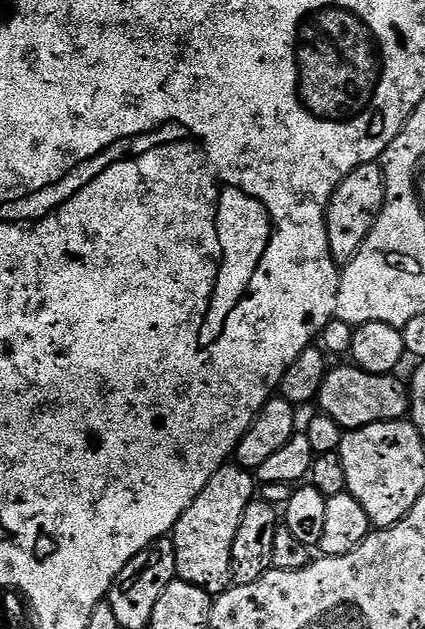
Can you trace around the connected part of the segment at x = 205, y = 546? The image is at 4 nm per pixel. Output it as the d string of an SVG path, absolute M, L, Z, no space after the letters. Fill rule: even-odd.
M236 463L222 465L215 475L199 491L199 495L183 511L171 534L175 547L175 567L180 580L198 585L211 595L225 592L231 581L231 547L235 543L235 531L243 511L254 500L255 477L250 470L242 469Z

